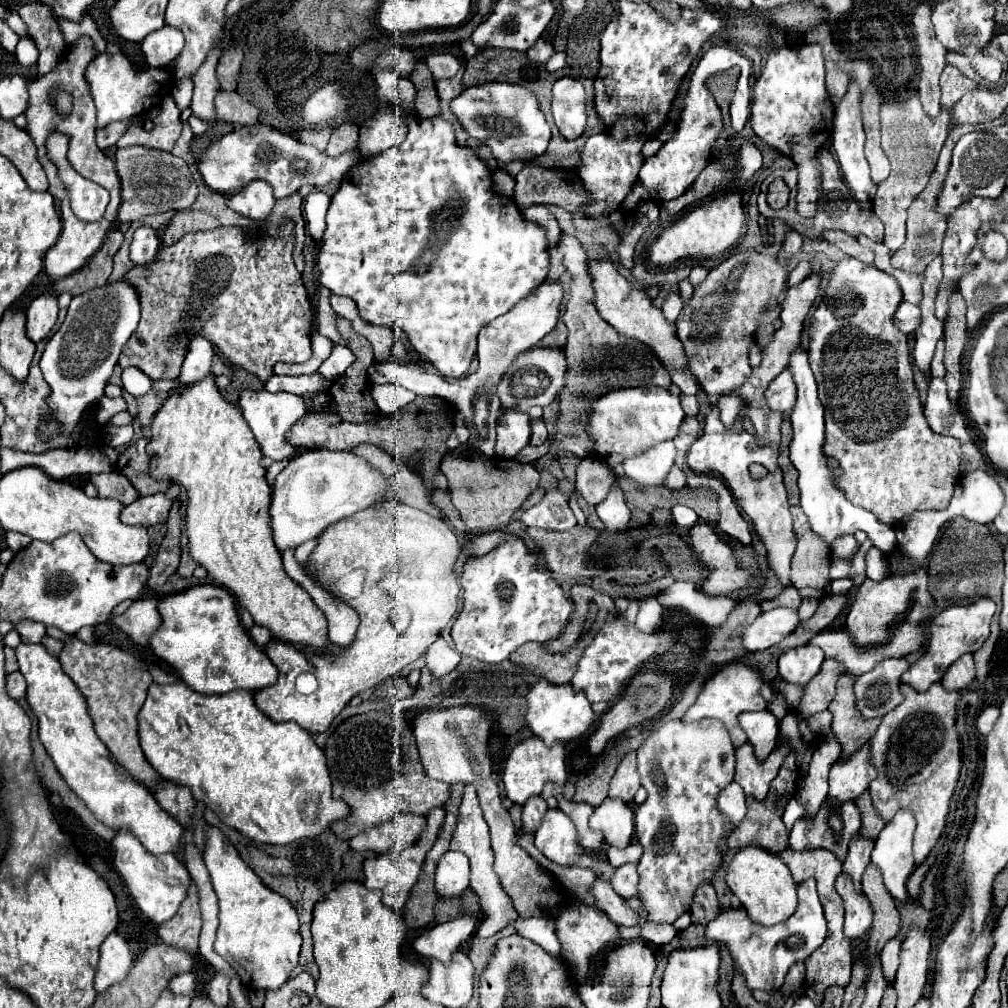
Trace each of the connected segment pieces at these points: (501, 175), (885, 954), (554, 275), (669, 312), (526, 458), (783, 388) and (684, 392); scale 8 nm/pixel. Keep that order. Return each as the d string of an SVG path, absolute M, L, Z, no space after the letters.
M495 172L495 174L493 174L493 182L495 182L497 192L501 192L501 194L505 194L505 196L513 196L515 180L513 180L507 172Z
M891 938L891 940L883 946L883 950L879 952L879 956L881 956L881 966L883 966L885 978L887 978L889 982L893 982L895 972L897 972L897 968L899 968L899 948L901 948L901 942L899 942L897 938Z
M556 246L549 249L549 255L550 269L547 275L547 280L549 280L549 282L554 282L566 272L566 269L563 265L563 254L559 252Z
M671 290L671 292L667 294L667 298L665 298L665 302L663 302L663 308L661 308L663 314L665 314L665 318L667 318L671 324L675 324L681 308L683 308L683 302L681 302L679 292L677 292L677 290Z
M549 442L543 444L543 446L537 446L537 448L523 448L523 450L515 456L515 460L519 460L519 462L535 462L535 460L539 460L541 456L545 456L547 450L549 450Z
M785 368L771 384L767 390L767 398L769 398L769 406L773 406L775 410L791 410L795 406L797 400L797 386L793 382L793 374L789 368Z
M673 374L673 384L681 388L681 396L695 396L697 394L697 384L689 374Z

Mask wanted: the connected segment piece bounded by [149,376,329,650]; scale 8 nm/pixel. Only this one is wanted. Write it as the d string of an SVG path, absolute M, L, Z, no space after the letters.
M215 376L171 394L151 422L149 460L153 478L169 478L171 482L177 482L187 490L189 496L185 526L189 534L191 556L213 576L215 584L229 588L237 602L251 612L255 624L267 626L273 638L297 646L325 650L329 644L325 614L317 608L311 596L287 576L281 564L281 552L273 544L267 514L271 504L271 488L265 482L265 468L261 466L261 458L263 454L257 446L257 440L253 438L253 432L243 420L241 410L219 394Z

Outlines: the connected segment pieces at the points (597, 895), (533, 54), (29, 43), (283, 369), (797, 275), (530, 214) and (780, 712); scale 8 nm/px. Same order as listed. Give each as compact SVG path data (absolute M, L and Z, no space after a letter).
M599 878L591 886L595 906L603 910L617 926L639 926L639 914L633 912L623 898L619 898L611 882L601 882Z
M543 38L541 40L537 40L535 42L535 46L527 52L527 58L529 60L533 60L533 62L541 62L541 64L545 64L549 58L551 58L551 54L553 54L555 50L553 50L553 46L551 44L547 44Z
M21 38L17 44L17 52L15 52L19 64L23 66L35 66L37 58L39 58L39 50L35 46L35 42L31 38Z
M313 332L311 344L313 344L313 356L305 364L277 364L275 372L277 374L287 374L287 376L299 376L299 374L317 372L319 366L329 358L331 350L335 348L335 342L331 342L329 338L321 336L319 332Z
M799 262L799 264L791 270L787 284L789 284L789 286L797 286L797 284L803 282L809 274L811 274L811 264L809 264L809 262Z
M531 206L531 208L525 208L525 210L523 210L523 216L525 216L527 220L533 220L533 222L545 226L549 246L555 246L555 244L559 242L559 236L561 236L559 224L557 224L555 216L553 216L545 206Z
M775 694L775 698L773 698L773 702L769 702L769 706L767 706L779 720L789 712L789 708L787 708L787 704L785 704L785 700L783 700L783 696L781 694Z

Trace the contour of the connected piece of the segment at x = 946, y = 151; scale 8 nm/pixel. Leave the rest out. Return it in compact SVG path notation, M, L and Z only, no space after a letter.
M969 124L969 126L955 126L955 128L951 128L949 138L947 138L945 144L943 144L939 162L937 162L937 166L935 166L935 172L931 174L929 184L925 186L925 190L923 190L923 192L913 200L913 204L909 206L907 240L905 240L905 244L903 244L897 252L893 252L893 256L891 256L891 262L893 262L895 268L903 268L903 270L909 270L909 272L913 272L913 274L921 274L921 272L927 268L927 264L929 264L935 256L939 256L947 222L945 222L945 218L941 218L941 214L937 214L937 210L935 210L937 196L939 196L939 190L941 190L941 186L943 186L943 180L945 180L945 174L947 174L947 168L949 168L949 162L951 162L951 152L953 152L957 140L959 140L963 134L973 132L973 130L977 130L977 126L971 126L971 124Z

